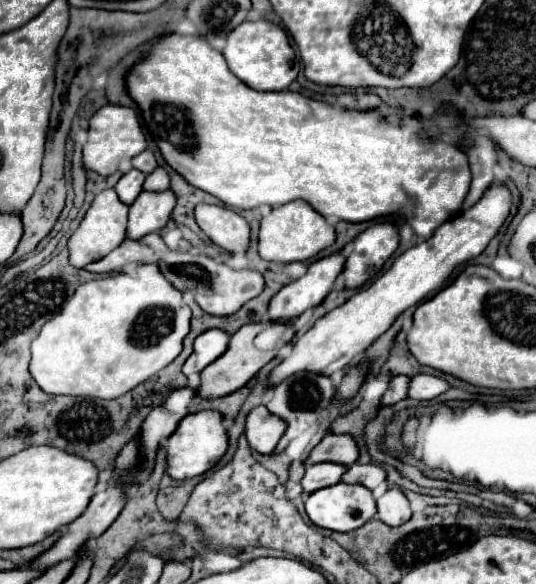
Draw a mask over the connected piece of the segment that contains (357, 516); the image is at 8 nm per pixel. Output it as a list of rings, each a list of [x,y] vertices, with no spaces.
[[[339,482],[335,486],[327,486],[327,488],[321,488],[321,490],[315,490],[313,494],[309,494],[309,498],[305,502],[305,510],[315,526],[329,528],[335,532],[347,532],[347,530],[355,530],[355,528],[363,526],[375,514],[377,506],[375,506],[375,498],[369,488],[365,488],[361,484]]]

